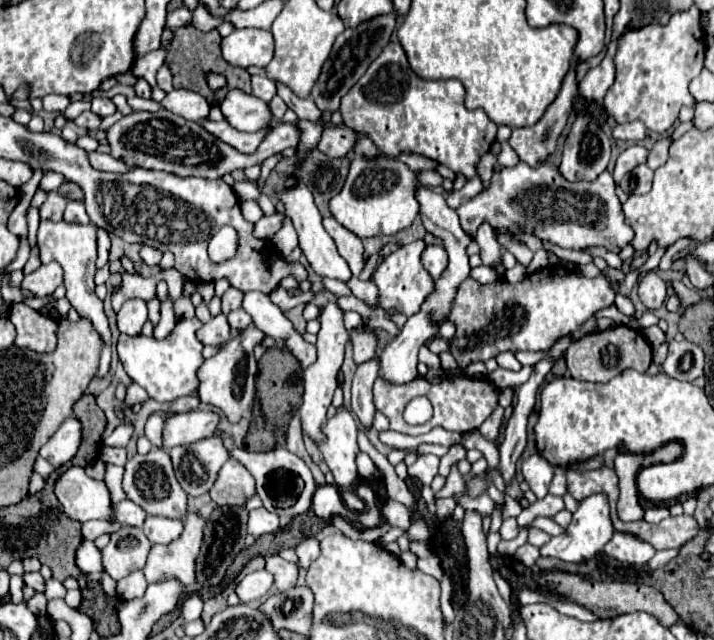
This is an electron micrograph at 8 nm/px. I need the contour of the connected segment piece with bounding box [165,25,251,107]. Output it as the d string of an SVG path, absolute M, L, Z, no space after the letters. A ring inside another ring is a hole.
M185 25L185 27L179 27L179 29L175 31L173 41L169 43L169 49L167 49L167 51L169 51L169 53L167 53L167 59L165 59L165 61L169 63L169 67L171 67L171 73L173 73L173 87L175 87L175 89L189 89L189 91L195 91L195 93L203 95L203 97L209 101L211 107L221 105L229 89L241 89L241 91L245 91L245 93L251 91L251 89L249 89L249 79L245 77L245 75L249 75L249 73L247 73L245 69L241 69L241 67L229 65L229 63L221 57L221 47L219 47L219 43L221 43L221 37L219 37L217 29L213 29L213 31L209 31L209 33L203 33L203 31L195 29L193 25ZM205 71L215 71L215 73L225 75L229 85L227 85L225 89L213 93L213 91L205 85L205 79L203 79L203 73L205 73Z

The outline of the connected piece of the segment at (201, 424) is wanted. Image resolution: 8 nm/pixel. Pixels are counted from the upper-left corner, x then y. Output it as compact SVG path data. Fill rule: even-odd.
M189 411L177 413L165 419L163 427L163 449L173 449L177 445L189 445L211 437L219 415L213 411Z

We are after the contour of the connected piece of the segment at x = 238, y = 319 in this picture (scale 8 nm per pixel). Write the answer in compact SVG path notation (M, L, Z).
M235 309L235 311L231 311L229 315L227 315L227 319L229 319L229 325L231 325L231 329L233 331L243 331L243 329L247 329L249 325L251 325L251 315L249 313L245 313L243 309Z

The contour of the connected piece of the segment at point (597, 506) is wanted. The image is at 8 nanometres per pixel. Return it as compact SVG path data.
M593 493L579 503L579 509L573 513L573 521L567 527L567 533L563 533L559 537L551 537L551 541L541 547L541 557L557 557L561 561L581 563L583 559L595 557L597 551L601 551L603 545L613 537L613 533L615 533L615 529L611 523L609 499L605 493Z

